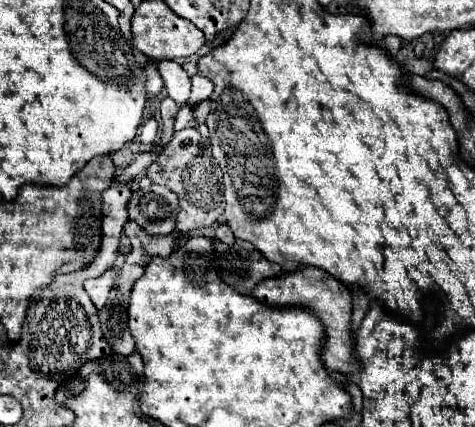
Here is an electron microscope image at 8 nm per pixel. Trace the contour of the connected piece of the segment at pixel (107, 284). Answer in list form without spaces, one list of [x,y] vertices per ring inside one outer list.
[[[107,269],[103,275],[95,277],[95,279],[87,279],[85,281],[85,291],[89,293],[91,301],[95,303],[97,309],[103,309],[109,297],[109,291],[115,287],[115,271]]]

